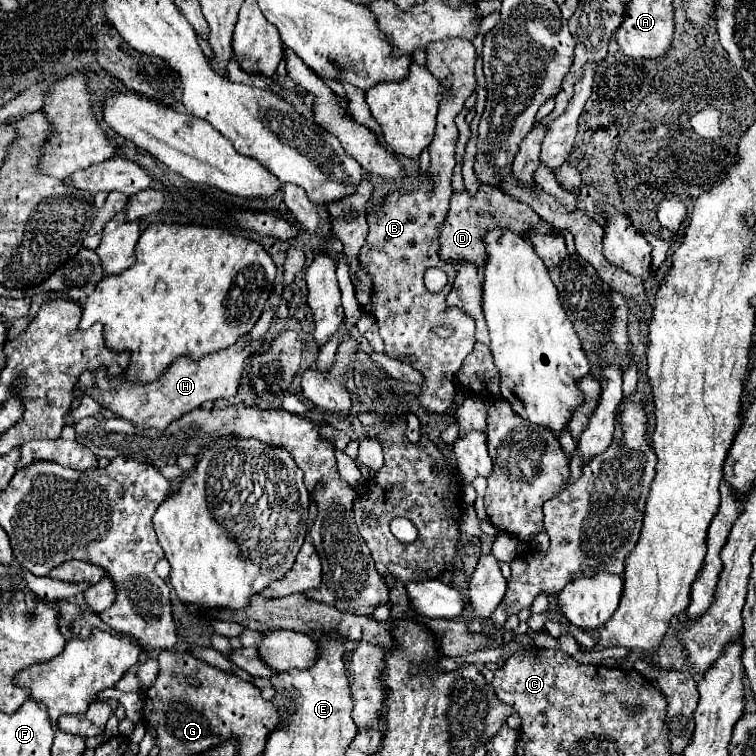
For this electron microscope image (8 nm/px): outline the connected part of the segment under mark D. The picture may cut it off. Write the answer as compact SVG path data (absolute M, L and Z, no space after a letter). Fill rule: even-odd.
M479 187L479 193L475 197L469 197L467 191L463 193L453 193L451 197L451 207L447 213L447 219L441 227L439 241L441 241L441 259L449 263L461 263L469 261L475 267L485 265L487 253L485 253L485 243L483 237L491 229L511 229L513 233L519 233L527 239L531 231L535 233L553 233L553 225L541 219L527 203L521 203L509 195L505 195L501 189L495 187Z

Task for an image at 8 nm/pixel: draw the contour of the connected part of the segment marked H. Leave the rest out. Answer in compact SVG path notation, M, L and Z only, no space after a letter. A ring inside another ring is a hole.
M243 337L235 345L219 353L207 355L197 363L187 357L181 357L161 375L159 381L145 387L129 385L129 381L125 381L123 375L107 379L105 371L99 369L95 371L95 375L89 373L81 375L81 391L85 395L91 395L103 409L109 409L117 417L131 421L137 429L149 429L149 427L165 429L171 421L177 421L181 415L193 411L195 407L201 407L201 403L205 401L233 397L237 393L239 379L245 371L245 361L249 359L251 353L259 351L259 347L261 343L247 343L247 339ZM93 379L95 379L95 387L93 387Z

